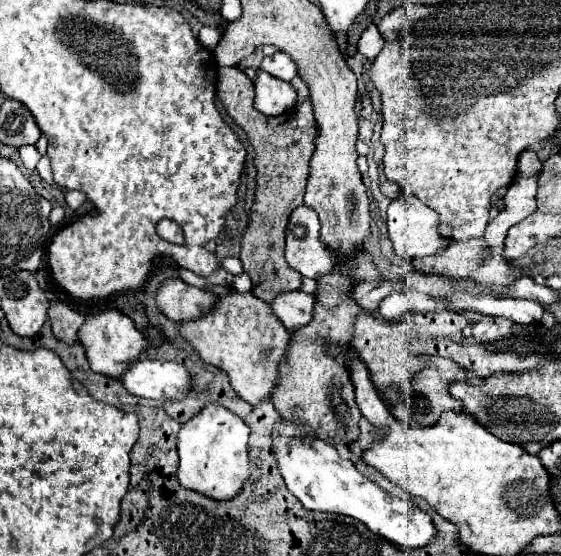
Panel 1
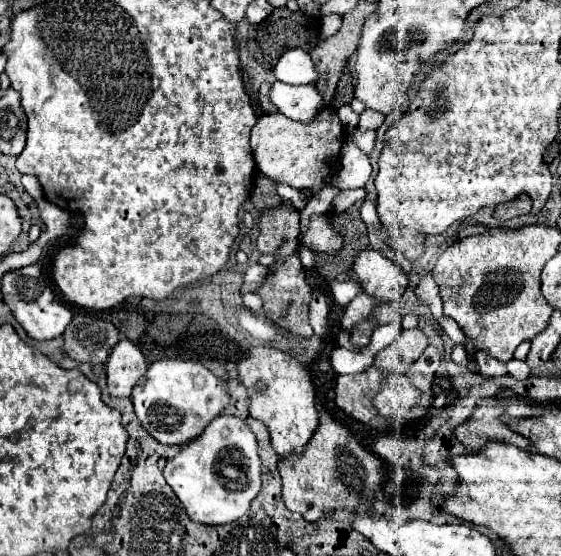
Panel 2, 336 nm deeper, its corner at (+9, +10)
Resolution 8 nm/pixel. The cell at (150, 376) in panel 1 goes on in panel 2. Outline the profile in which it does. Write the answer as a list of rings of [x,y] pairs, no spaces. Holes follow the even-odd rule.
[[[159,359],[149,365],[143,379],[133,387],[131,401],[137,419],[151,437],[165,445],[183,445],[219,415],[229,401],[229,393],[223,389],[223,381],[199,361]]]

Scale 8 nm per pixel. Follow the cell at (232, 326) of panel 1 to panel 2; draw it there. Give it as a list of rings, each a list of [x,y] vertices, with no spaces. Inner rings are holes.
[[[261,345],[247,349],[247,353],[237,363],[237,371],[251,399],[249,415],[267,425],[271,445],[277,451],[277,455],[301,453],[317,425],[315,389],[307,369],[289,353]]]

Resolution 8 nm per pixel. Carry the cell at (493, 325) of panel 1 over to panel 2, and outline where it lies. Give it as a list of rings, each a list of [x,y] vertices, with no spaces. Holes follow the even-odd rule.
[[[485,351],[475,353],[475,363],[479,367],[479,373],[485,377],[495,377],[495,375],[505,375],[507,373],[507,365],[495,357],[491,357]]]

